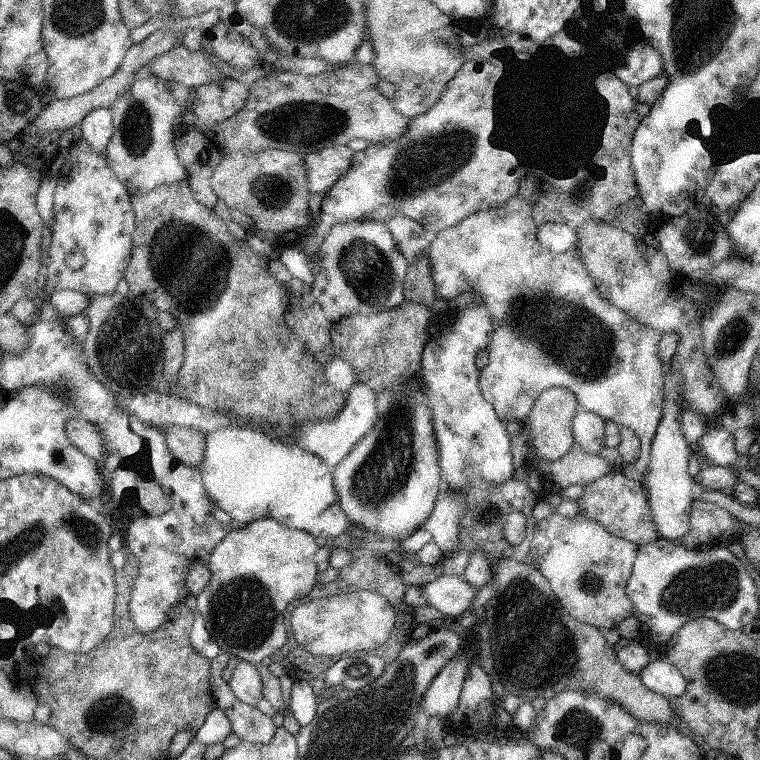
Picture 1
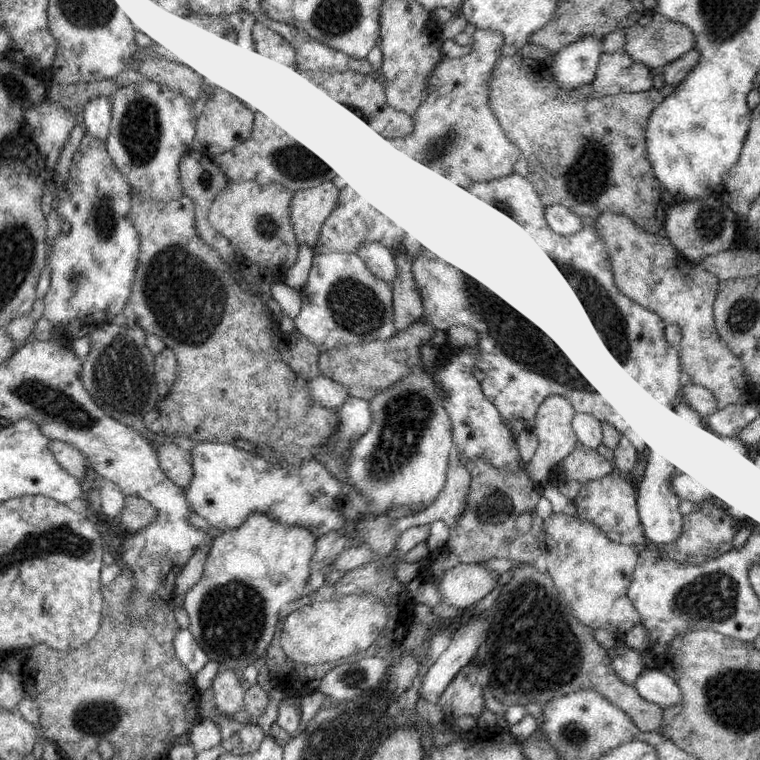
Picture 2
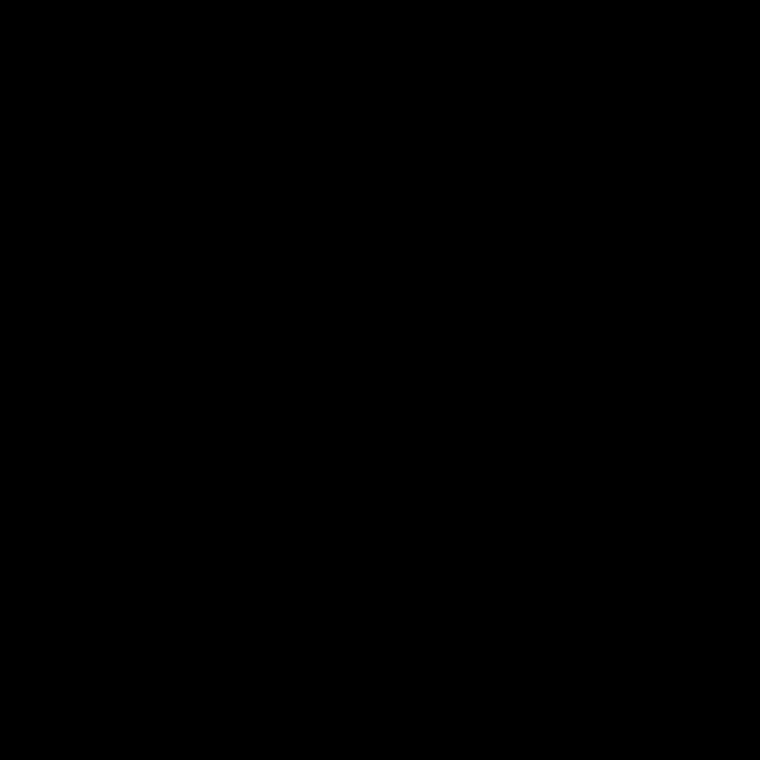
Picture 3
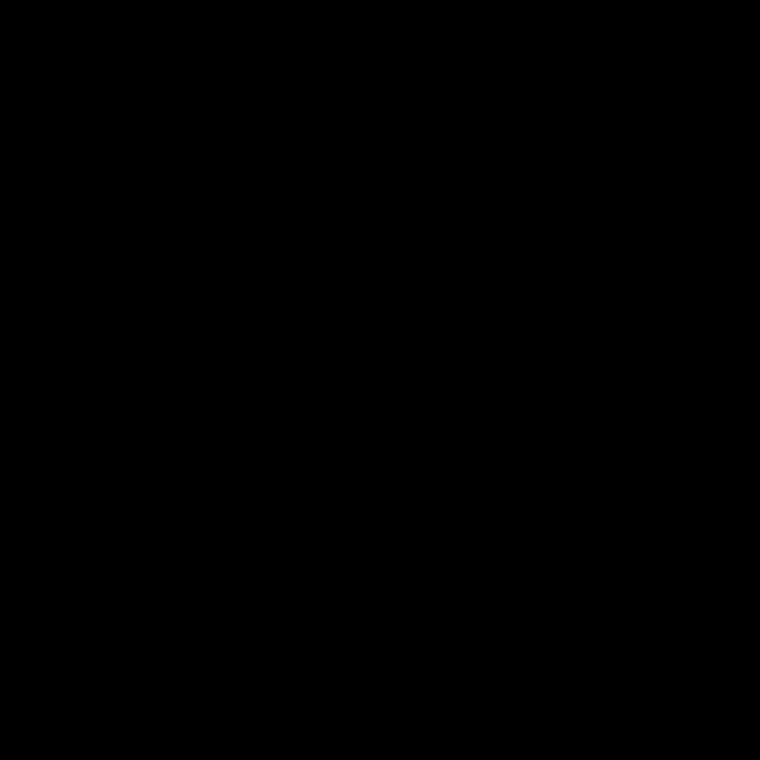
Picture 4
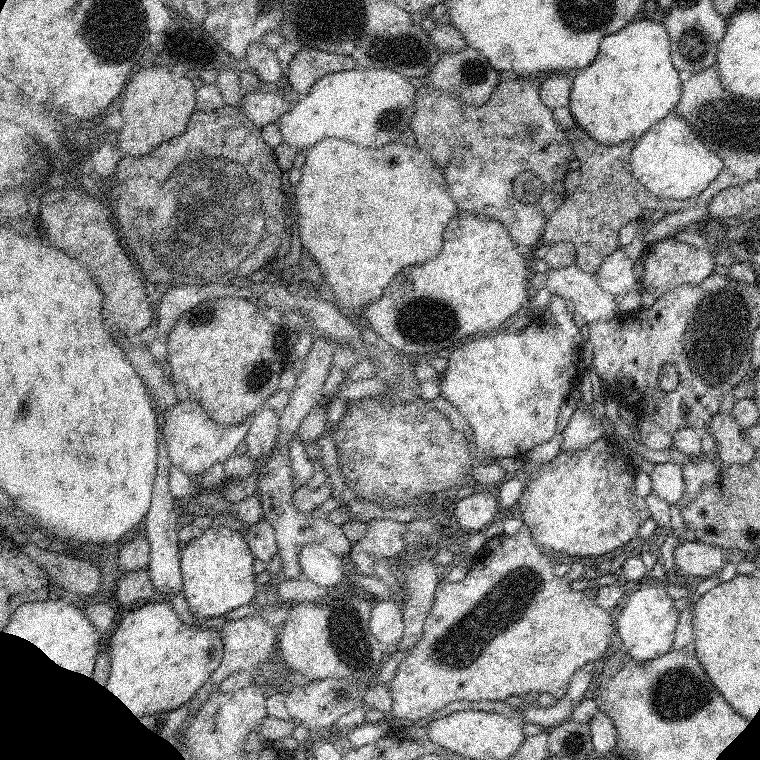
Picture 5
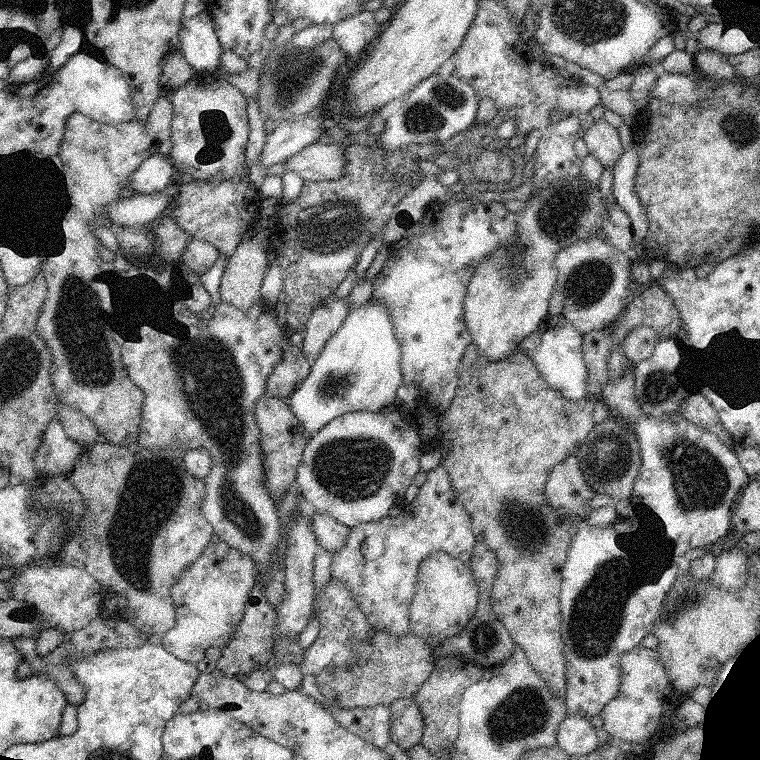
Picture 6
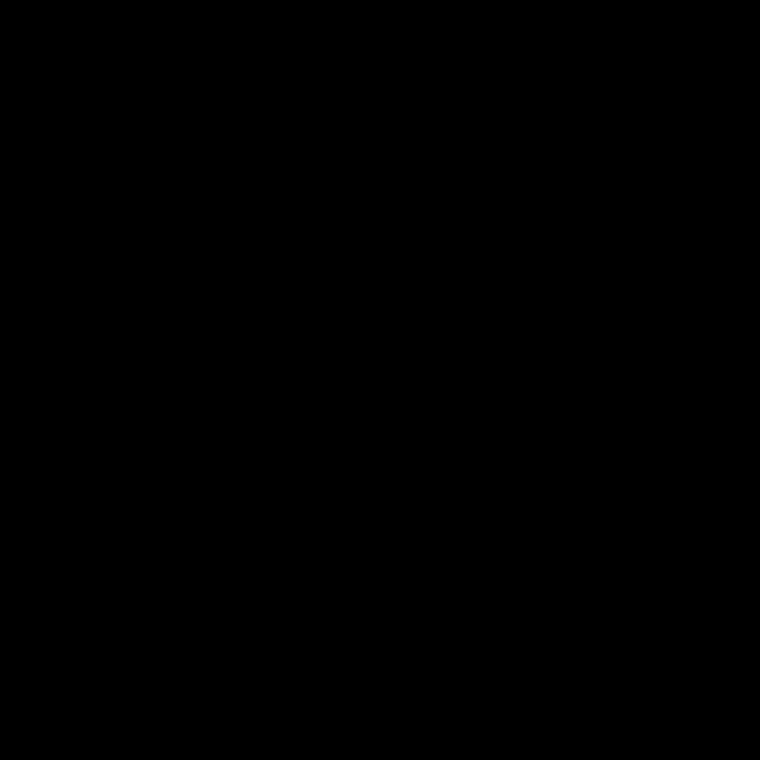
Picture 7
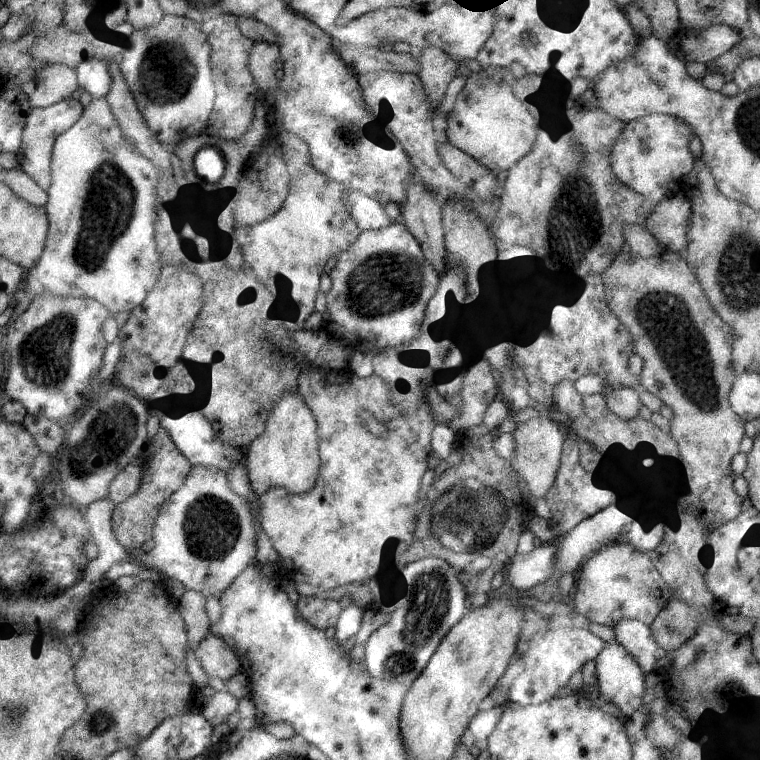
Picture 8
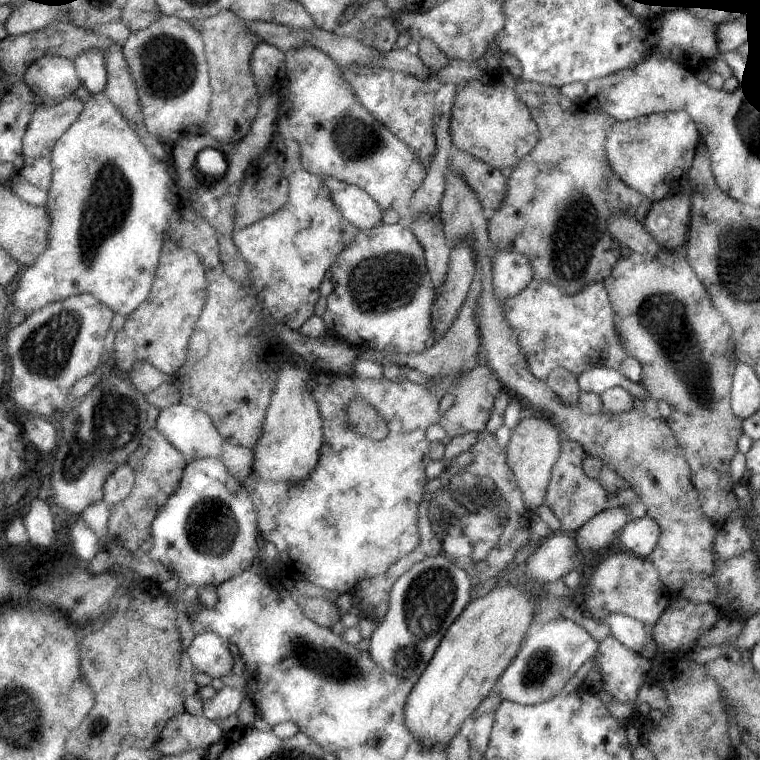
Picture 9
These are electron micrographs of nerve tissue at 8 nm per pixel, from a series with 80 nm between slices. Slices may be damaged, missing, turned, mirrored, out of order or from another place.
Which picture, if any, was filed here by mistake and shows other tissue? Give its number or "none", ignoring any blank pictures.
5

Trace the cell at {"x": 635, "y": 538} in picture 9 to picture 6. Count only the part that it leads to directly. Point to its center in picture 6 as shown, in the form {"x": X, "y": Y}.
{"x": 156, "y": 173}

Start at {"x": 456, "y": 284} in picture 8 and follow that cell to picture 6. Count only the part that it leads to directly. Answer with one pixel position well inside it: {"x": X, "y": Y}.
{"x": 358, "y": 370}

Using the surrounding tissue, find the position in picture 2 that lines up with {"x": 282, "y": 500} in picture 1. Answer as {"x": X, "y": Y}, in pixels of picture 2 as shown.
{"x": 275, "y": 505}

